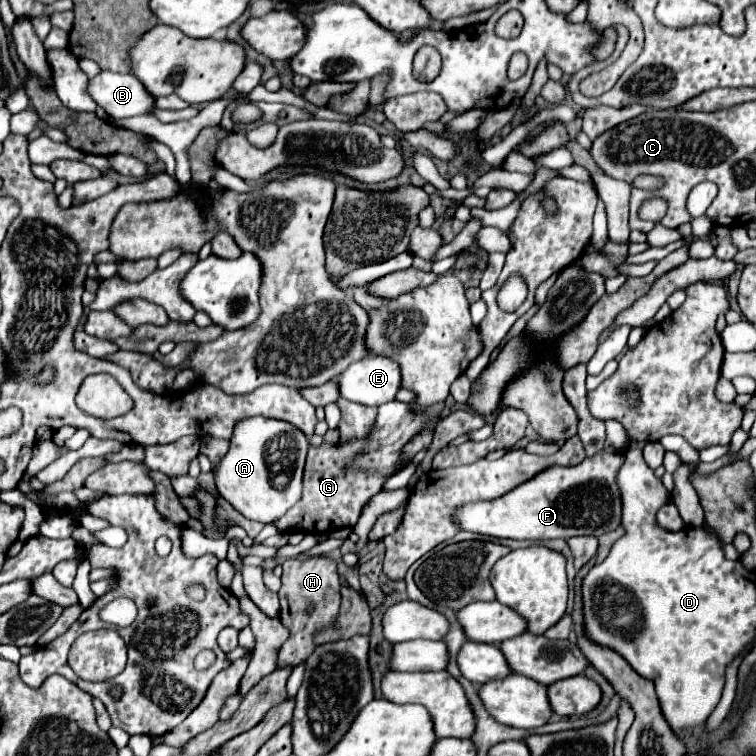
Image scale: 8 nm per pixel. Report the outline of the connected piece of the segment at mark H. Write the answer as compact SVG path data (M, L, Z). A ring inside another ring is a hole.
M315 556L309 560L285 560L283 562L283 576L281 576L281 622L289 628L291 636L279 650L279 668L281 666L297 666L301 660L309 658L315 650L315 634L317 630L325 630L333 626L341 608L341 586L337 576L337 562L331 556Z

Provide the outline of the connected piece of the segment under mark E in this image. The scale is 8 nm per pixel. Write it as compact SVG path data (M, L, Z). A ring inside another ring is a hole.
M369 356L353 362L341 378L337 378L341 396L363 406L381 406L391 402L401 388L401 368L385 356Z

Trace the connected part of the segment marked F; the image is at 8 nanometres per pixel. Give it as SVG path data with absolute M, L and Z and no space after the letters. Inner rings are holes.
M599 450L577 466L549 466L497 500L459 508L457 522L461 530L515 540L601 536L621 526L623 504L617 474L623 462L623 454Z

